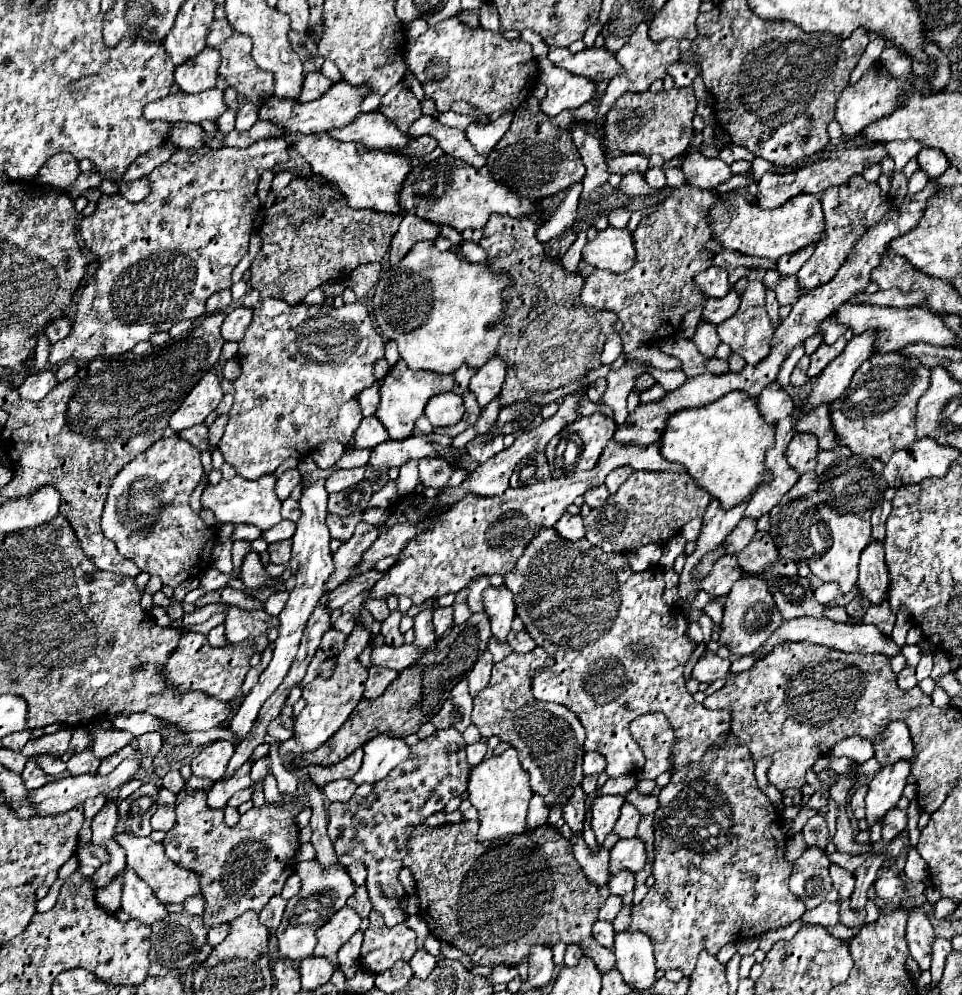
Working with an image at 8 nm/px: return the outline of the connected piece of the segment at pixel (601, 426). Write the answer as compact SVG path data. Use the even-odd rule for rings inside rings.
M592 414L592 416L580 416L572 424L568 424L560 436L568 440L570 434L576 434L582 440L582 464L580 470L594 468L598 456L602 454L604 446L612 440L612 434L616 430L616 424L606 414Z

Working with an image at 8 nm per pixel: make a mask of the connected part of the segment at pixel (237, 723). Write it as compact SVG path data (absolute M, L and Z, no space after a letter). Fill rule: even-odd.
M318 478L318 480L304 480L302 482L302 496L300 496L300 520L296 522L296 532L292 536L292 558L298 562L298 572L296 572L296 586L290 592L290 598L284 606L284 610L280 612L278 620L280 620L280 636L274 642L274 658L268 664L268 668L260 674L258 684L250 690L250 694L242 700L242 704L238 706L236 714L230 718L230 730L236 734L238 742L242 742L256 716L258 710L262 706L262 702L282 684L284 676L288 674L290 662L294 660L296 652L298 652L298 642L302 638L302 632L306 628L306 622L314 610L314 606L318 604L322 592L324 592L324 584L330 578L334 564L332 564L332 552L330 552L330 534L328 534L328 524L326 524L326 500L328 500L328 492L324 490L326 480Z

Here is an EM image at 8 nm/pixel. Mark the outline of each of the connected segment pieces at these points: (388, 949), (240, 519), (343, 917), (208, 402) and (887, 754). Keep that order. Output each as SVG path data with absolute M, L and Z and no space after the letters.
M370 912L370 926L364 932L360 966L372 974L382 974L394 966L396 960L410 960L416 946L416 932L408 928L404 922L386 928L384 918L376 912Z
M264 474L258 480L246 480L242 476L234 476L232 480L222 480L216 486L208 486L202 492L202 506L210 508L214 512L214 518L218 524L252 524L260 530L268 530L282 522L280 516L280 500L274 492L276 476Z
M350 906L338 910L322 928L316 930L318 944L314 949L314 955L325 957L338 966L336 952L358 930L360 920L362 918L358 916L358 912Z
M214 370L206 372L202 380L190 390L182 406L170 416L170 428L180 432L184 428L192 428L196 424L202 424L204 418L216 410L218 402L222 400L222 388L220 380Z
M890 722L886 730L880 734L880 738L874 742L874 752L876 760L880 766L894 764L898 760L914 760L916 748L910 738L908 726L904 722Z

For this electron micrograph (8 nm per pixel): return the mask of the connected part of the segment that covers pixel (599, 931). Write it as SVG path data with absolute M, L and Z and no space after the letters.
M594 922L594 928L592 928L592 934L594 938L598 940L598 944L606 946L606 948L612 948L612 938L614 938L614 928L611 922Z

